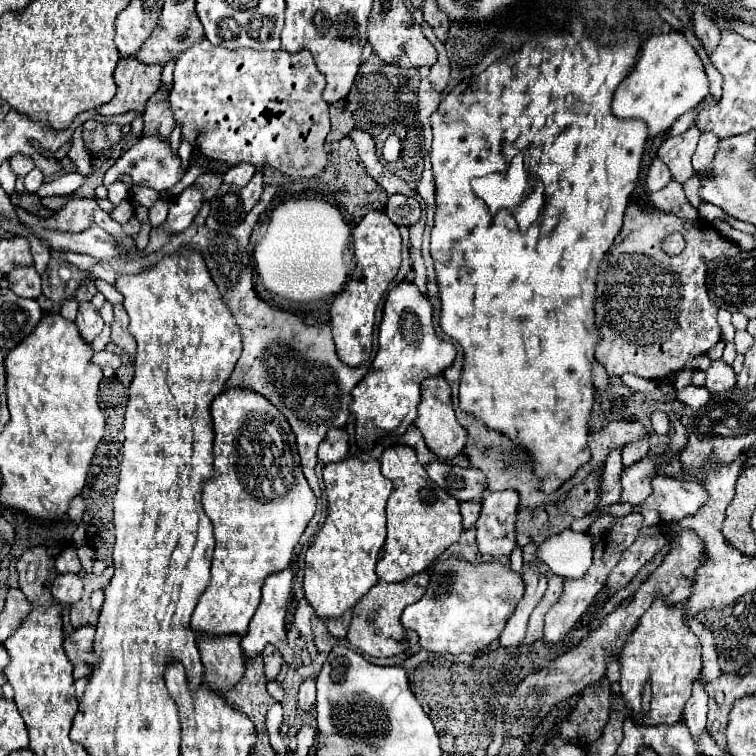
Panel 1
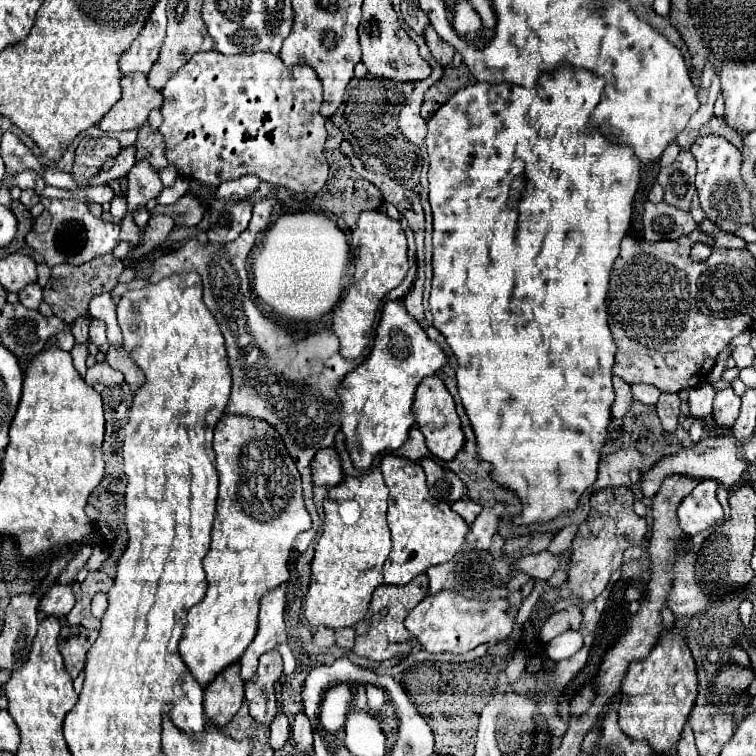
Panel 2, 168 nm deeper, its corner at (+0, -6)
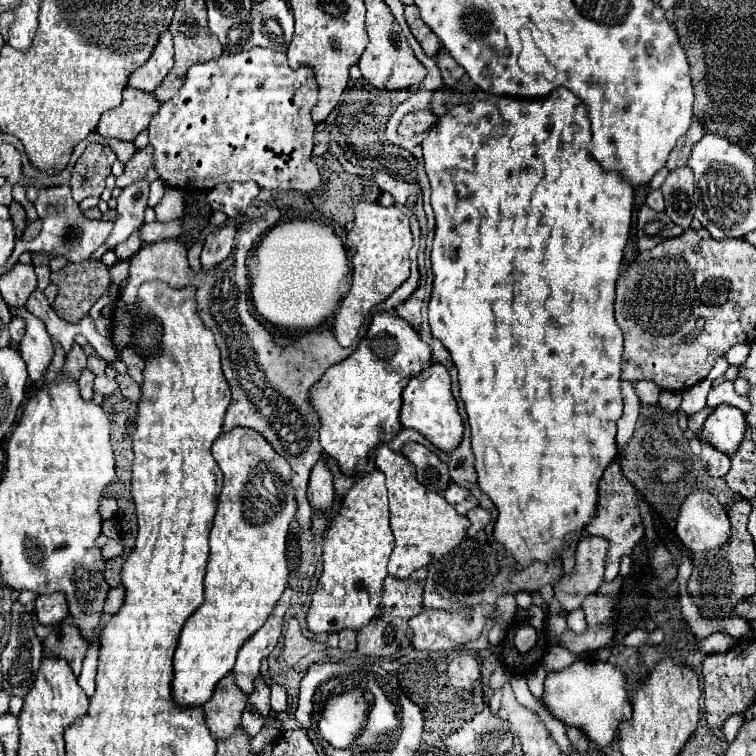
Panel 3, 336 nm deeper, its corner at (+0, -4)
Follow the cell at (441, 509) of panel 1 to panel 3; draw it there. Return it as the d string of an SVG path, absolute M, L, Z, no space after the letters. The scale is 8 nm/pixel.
M381 445L375 453L375 463L387 477L391 529L395 535L395 549L389 559L389 575L407 579L413 571L439 561L453 547L457 547L469 529L469 519L455 513L455 509L451 509L451 505L439 493L425 493L425 487L415 477L413 463L401 453Z

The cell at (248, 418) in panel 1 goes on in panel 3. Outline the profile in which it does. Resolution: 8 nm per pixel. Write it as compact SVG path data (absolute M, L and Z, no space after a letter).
M235 427L227 433L221 433L213 447L213 457L221 467L225 481L219 495L219 507L215 523L209 535L209 561L205 571L205 599L199 609L187 619L181 629L179 645L173 657L175 679L173 679L173 697L179 705L203 705L211 695L221 677L233 671L235 659L243 643L267 621L275 601L283 595L283 589L289 581L287 569L287 533L289 525L297 515L295 489L291 483L291 465L283 455L277 455L271 443L255 429Z

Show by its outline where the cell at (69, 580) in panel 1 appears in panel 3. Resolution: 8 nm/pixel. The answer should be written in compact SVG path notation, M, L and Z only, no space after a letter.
M49 593L49 595L39 595L35 601L35 613L39 623L43 625L55 625L63 621L69 613L69 605L65 599L65 593Z

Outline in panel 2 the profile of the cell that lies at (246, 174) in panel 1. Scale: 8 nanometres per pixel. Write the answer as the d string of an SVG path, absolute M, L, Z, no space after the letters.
M243 175L243 177L235 179L235 181L221 183L217 187L215 197L225 199L225 201L241 201L241 199L247 199L251 193L255 193L259 183L261 181L255 175Z

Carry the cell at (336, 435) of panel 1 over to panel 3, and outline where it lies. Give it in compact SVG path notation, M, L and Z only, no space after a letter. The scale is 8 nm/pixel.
M321 459L311 471L307 499L311 507L317 509L329 509L333 503L333 473L329 471L325 459Z

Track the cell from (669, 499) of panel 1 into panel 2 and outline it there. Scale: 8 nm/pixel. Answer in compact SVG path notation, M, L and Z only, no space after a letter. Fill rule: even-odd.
M703 479L691 491L691 495L687 495L681 501L677 515L679 515L679 525L687 537L703 533L711 525L723 521L723 507L719 505L715 491L717 491L717 481ZM689 503L695 503L695 505L689 505Z

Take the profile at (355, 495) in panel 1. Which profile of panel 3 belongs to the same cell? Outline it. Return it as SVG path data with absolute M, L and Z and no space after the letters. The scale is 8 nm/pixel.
M375 469L367 477L359 479L345 495L343 505L331 525L323 533L323 573L313 593L313 601L307 613L307 627L313 633L337 633L341 629L361 629L375 615L381 601L383 579L387 577L387 561L393 551L393 535L389 527L389 502L385 489L385 475Z

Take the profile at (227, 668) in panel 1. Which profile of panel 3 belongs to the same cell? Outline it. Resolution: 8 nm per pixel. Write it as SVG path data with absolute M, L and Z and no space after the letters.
M233 673L225 675L215 691L213 697L203 705L205 721L211 733L217 739L227 739L237 725L241 725L241 713L245 709L247 695L237 687Z

